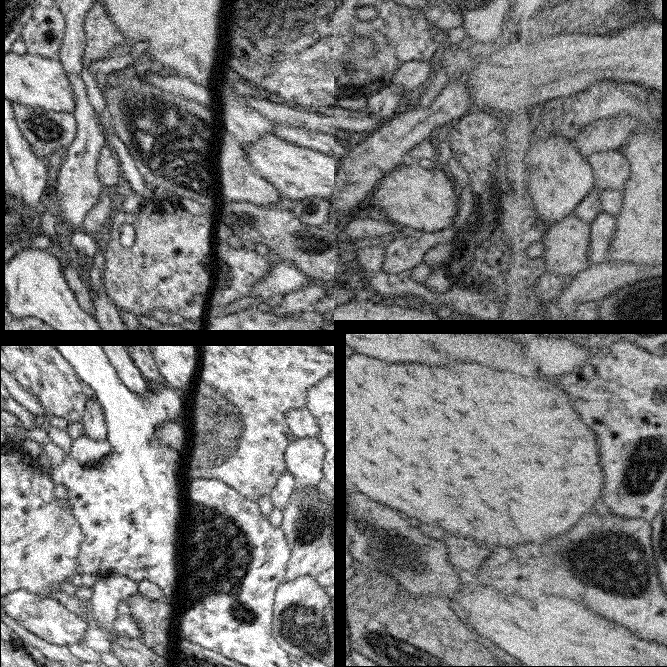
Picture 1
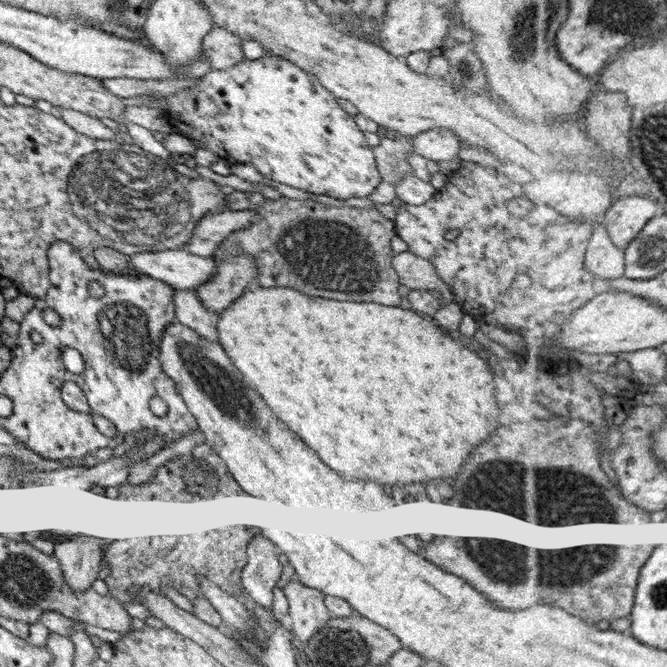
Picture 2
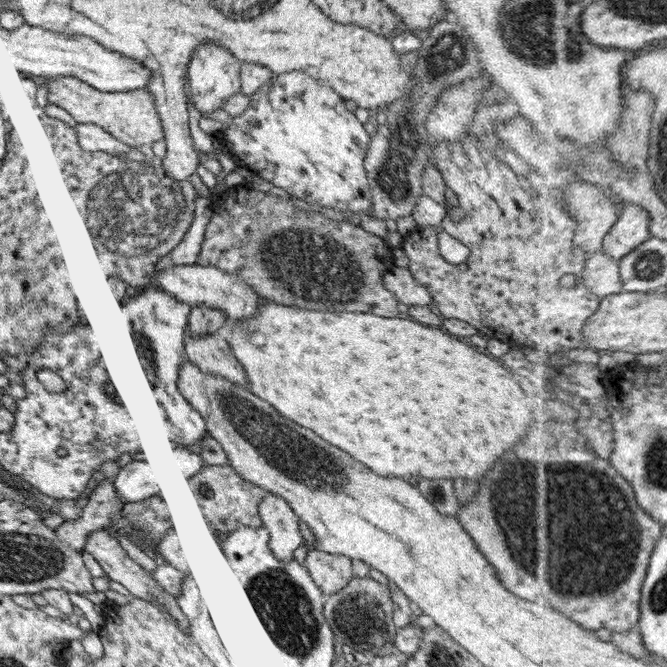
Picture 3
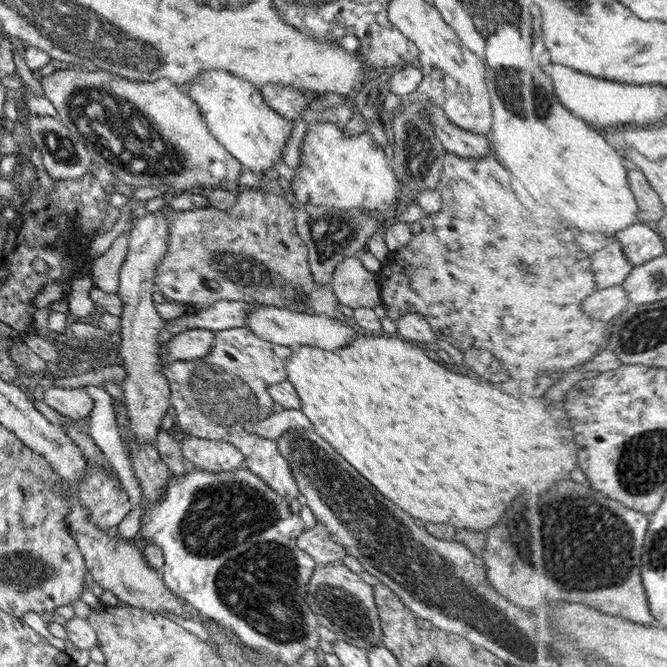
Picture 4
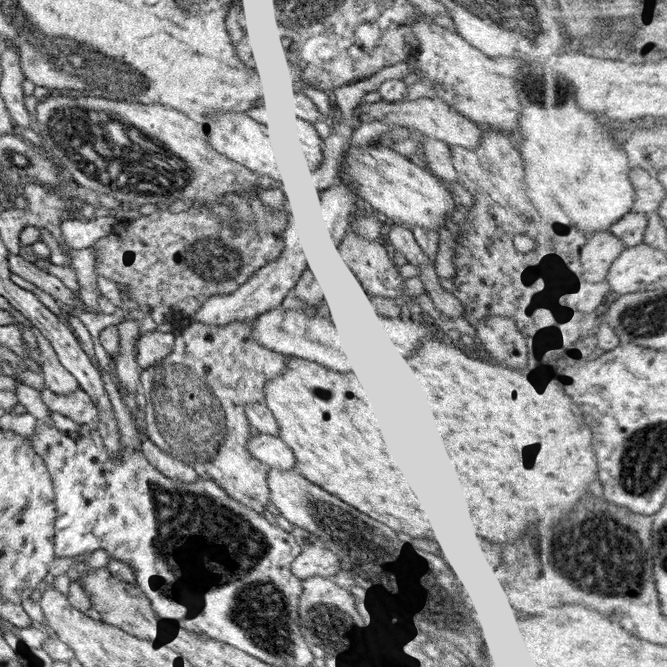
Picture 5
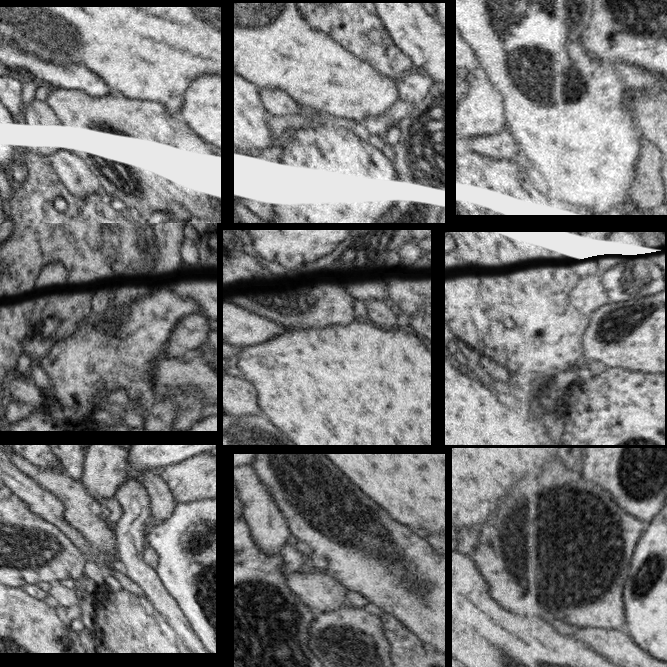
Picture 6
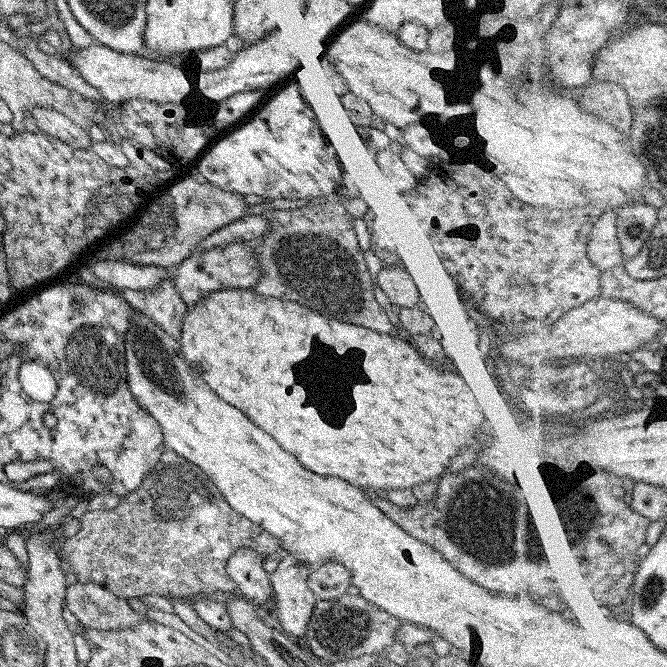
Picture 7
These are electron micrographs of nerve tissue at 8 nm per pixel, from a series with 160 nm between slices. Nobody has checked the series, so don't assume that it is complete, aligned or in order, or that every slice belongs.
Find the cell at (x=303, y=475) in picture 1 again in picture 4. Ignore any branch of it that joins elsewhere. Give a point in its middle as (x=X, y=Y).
(x=275, y=425)

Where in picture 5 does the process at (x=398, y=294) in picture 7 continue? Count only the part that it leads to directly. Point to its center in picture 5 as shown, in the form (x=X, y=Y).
(x=368, y=261)

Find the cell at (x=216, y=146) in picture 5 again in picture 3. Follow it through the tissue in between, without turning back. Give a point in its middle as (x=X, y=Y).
(x=213, y=78)

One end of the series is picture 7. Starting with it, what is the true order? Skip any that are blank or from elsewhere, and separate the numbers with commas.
7, 2, 3, 6, 4, 5, 1

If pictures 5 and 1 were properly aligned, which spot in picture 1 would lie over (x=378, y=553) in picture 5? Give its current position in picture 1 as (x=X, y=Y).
(x=380, y=535)

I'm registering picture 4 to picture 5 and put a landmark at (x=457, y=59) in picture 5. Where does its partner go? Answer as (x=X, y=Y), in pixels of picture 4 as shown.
(x=453, y=61)

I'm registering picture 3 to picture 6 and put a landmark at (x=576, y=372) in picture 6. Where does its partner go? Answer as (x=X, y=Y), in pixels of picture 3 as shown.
(x=591, y=355)

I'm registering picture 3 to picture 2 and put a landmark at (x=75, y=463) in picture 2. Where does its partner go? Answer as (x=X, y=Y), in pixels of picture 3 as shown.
(x=63, y=496)

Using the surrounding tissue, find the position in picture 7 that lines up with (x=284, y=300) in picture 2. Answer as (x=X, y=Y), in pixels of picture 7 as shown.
(x=260, y=313)

